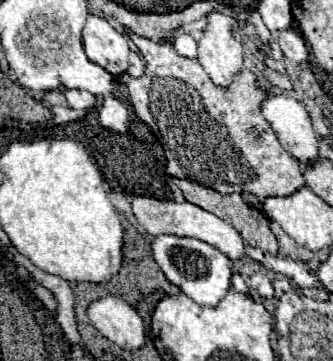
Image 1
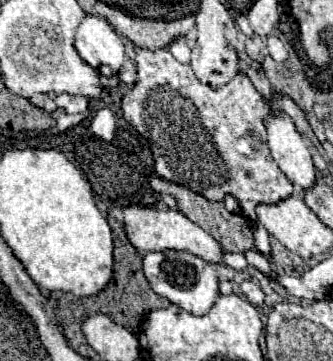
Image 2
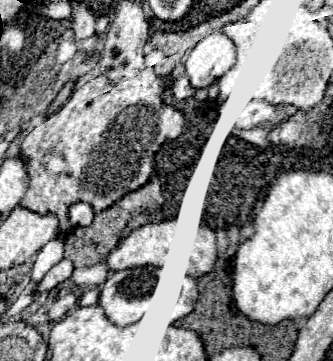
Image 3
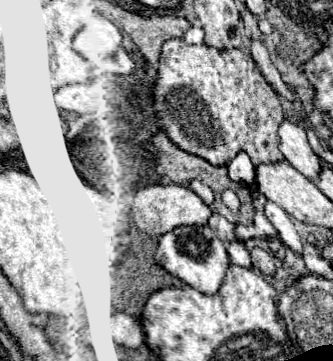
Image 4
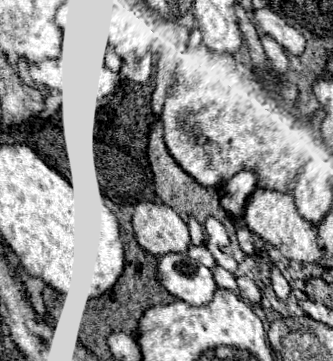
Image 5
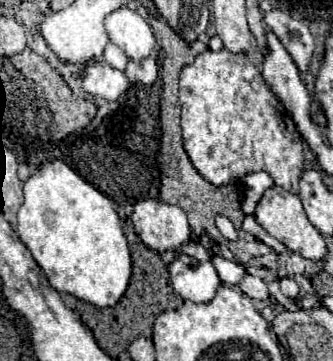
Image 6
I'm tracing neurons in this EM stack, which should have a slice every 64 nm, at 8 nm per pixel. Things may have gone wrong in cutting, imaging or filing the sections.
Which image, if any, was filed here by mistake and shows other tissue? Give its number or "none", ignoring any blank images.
none

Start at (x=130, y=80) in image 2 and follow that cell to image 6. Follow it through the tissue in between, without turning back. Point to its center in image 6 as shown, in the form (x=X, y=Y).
(x=148, y=73)

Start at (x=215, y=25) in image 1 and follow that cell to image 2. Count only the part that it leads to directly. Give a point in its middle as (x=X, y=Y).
(x=214, y=61)

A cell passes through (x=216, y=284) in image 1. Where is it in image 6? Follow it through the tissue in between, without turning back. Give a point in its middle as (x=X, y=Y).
(x=198, y=283)

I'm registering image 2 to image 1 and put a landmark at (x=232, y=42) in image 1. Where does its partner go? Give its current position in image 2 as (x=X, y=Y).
(x=225, y=54)

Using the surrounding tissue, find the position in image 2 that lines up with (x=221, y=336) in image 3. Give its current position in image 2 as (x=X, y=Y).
(x=124, y=312)

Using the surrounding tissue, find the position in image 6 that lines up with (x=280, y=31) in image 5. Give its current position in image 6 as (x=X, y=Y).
(x=288, y=33)

